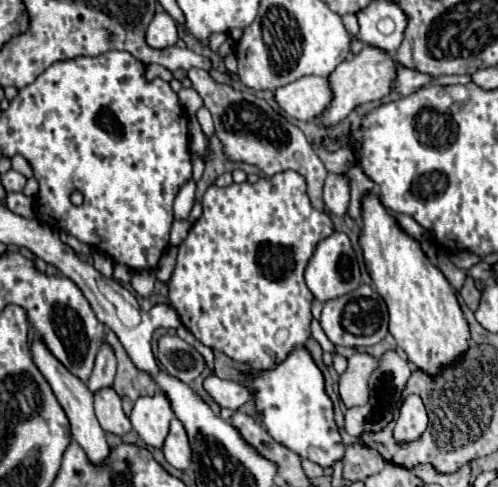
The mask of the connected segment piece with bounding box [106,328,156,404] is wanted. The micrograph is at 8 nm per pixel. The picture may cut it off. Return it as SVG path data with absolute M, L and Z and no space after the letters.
M106 328L106 342L110 344L110 348L114 350L116 358L118 358L118 374L114 380L114 392L120 398L128 398L130 404L134 404L138 398L142 396L154 396L156 394L156 384L152 384L152 378L140 370L136 370L136 366L128 360L120 340L116 338L116 334Z

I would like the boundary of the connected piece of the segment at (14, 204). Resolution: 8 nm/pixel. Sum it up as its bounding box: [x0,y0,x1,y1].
[4,193,34,218]

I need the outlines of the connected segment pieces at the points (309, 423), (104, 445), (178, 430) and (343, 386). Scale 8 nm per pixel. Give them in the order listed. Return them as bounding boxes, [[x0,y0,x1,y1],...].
[[248,348,344,468],[32,340,110,466],[164,420,190,470],[338,354,376,402]]

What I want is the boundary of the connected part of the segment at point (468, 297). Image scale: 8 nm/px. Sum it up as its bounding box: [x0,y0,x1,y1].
[460,276,480,310]

